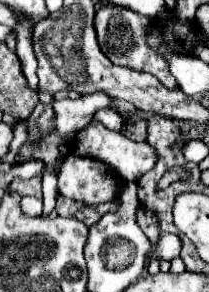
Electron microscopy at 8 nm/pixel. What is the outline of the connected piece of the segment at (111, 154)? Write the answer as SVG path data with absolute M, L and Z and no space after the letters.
M91 123L89 127L85 127L79 133L79 139L75 141L75 151L77 155L87 155L87 157L97 157L105 163L109 163L111 167L115 167L119 171L119 175L125 181L139 181L147 171L151 171L157 161L159 161L159 153L149 145L149 143L137 143L127 139L125 135L121 135L119 131L109 131L105 129L101 123Z

